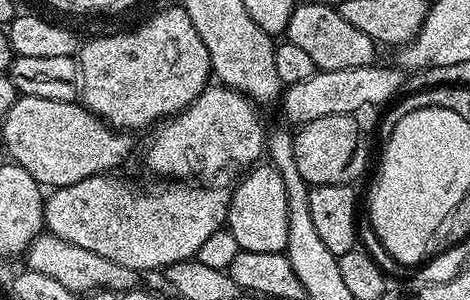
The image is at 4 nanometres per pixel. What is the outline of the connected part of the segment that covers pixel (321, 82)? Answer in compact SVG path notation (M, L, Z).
M373 63L345 69L322 69L310 75L310 79L302 79L302 83L287 86L282 93L285 115L290 120L296 121L297 126L301 126L314 119L322 119L322 115L359 114L358 111L363 105L387 106L401 92L399 89L404 85L406 73L395 64L380 64Z

